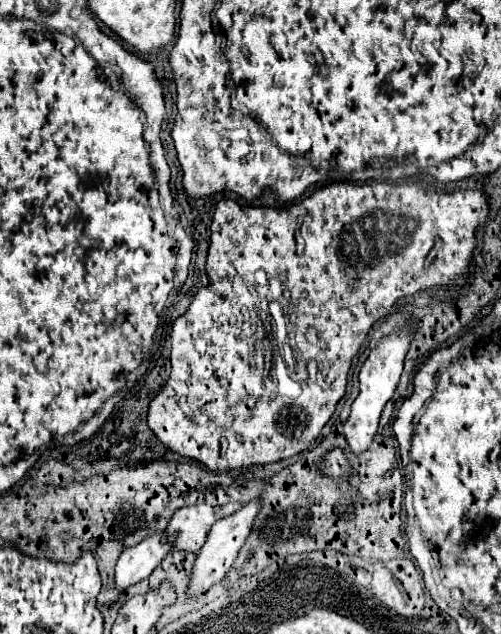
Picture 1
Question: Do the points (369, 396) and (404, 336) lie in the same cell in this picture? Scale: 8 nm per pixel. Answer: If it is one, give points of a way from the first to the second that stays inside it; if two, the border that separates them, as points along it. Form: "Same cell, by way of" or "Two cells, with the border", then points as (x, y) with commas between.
Same cell, by way of (389, 367)

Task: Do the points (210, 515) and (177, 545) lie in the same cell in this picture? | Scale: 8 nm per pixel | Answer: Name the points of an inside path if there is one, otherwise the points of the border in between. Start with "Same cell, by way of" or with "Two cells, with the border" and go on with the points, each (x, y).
Same cell, by way of (194, 529)

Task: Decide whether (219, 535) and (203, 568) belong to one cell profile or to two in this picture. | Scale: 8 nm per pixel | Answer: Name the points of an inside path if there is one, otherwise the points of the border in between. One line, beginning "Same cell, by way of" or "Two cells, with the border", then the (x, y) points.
Same cell, by way of (214, 553)

